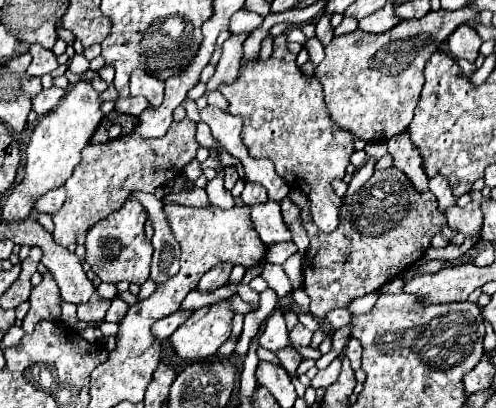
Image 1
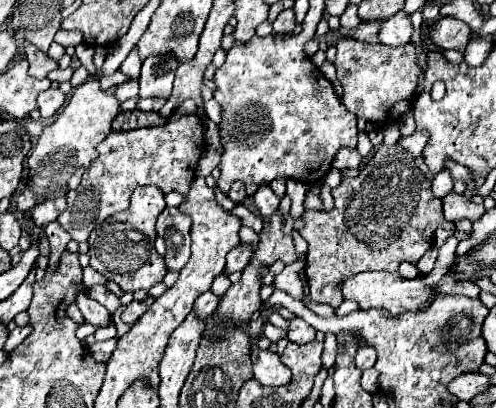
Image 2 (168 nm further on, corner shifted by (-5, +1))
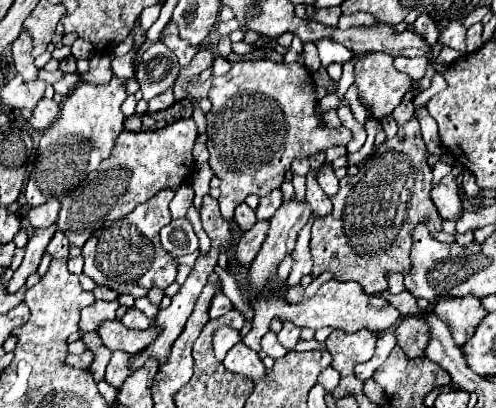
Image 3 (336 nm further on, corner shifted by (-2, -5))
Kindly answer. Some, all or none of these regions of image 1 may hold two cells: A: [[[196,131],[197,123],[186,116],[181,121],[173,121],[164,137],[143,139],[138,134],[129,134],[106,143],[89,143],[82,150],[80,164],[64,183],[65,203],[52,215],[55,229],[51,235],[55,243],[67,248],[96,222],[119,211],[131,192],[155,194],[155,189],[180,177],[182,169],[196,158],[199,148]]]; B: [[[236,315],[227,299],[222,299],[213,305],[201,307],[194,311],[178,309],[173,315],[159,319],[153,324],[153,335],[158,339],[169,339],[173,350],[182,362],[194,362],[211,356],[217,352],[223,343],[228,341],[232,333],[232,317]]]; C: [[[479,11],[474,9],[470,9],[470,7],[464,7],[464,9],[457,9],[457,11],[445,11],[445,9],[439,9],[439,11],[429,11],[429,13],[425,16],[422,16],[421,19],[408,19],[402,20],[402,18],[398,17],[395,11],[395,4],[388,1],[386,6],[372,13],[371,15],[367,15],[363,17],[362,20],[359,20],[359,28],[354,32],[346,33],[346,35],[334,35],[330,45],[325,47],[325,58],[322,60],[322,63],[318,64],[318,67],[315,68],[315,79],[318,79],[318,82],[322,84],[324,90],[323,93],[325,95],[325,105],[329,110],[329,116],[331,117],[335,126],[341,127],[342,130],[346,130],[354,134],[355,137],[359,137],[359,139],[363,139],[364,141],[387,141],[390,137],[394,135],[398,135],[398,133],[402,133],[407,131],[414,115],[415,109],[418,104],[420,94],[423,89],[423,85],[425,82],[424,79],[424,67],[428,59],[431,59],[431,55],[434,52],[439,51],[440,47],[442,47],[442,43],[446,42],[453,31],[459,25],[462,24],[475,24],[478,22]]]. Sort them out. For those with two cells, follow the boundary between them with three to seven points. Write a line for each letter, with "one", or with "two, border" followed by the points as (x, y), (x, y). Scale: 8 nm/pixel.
A: one
B: two, border (193, 311), (181, 325), (169, 338)
C: two, border (403, 21), (380, 34), (368, 33), (358, 28)

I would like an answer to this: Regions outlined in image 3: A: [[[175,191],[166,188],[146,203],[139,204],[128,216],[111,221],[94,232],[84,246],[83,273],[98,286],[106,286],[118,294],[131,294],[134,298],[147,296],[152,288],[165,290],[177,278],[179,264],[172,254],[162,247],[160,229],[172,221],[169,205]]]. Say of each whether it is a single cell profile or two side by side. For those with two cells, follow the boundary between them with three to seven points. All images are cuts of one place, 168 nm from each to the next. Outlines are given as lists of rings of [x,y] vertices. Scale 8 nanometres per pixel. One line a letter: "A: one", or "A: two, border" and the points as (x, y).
A: one

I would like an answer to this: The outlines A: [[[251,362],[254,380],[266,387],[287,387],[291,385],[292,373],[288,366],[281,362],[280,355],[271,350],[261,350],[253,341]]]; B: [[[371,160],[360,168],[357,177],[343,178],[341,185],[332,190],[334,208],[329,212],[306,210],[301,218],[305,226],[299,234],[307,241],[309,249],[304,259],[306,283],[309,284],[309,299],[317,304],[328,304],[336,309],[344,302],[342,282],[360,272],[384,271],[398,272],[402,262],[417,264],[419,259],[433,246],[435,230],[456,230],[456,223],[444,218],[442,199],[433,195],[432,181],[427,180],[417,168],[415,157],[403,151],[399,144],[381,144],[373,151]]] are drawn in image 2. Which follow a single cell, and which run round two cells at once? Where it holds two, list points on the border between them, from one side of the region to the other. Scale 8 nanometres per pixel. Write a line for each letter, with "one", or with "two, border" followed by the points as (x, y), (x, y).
A: one
B: one

